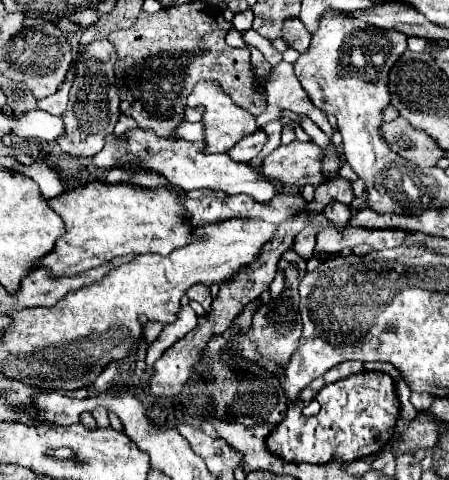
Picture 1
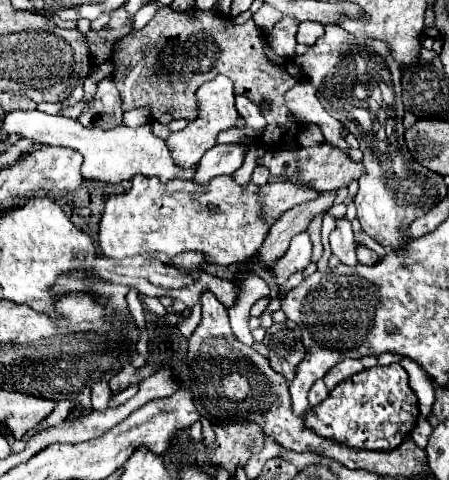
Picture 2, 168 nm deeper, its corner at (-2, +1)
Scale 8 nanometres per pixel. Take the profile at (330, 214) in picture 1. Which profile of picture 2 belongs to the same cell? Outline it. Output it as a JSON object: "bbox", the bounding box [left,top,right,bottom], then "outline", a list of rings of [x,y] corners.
{"bbox":[330,216,356,266],"outline":[[[346,216],[336,218],[336,228],[330,232],[330,248],[332,248],[332,254],[340,258],[340,262],[344,262],[348,266],[356,264],[354,232],[352,232],[350,220]]]}

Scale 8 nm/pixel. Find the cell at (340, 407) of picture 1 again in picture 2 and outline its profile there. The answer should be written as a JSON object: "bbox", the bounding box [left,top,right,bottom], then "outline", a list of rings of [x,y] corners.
{"bbox":[304,364,418,450],"outline":[[[400,364],[374,366],[362,370],[350,380],[338,384],[324,402],[318,404],[318,414],[310,408],[304,416],[306,428],[318,436],[334,440],[356,450],[394,450],[400,440],[410,434],[418,416],[418,400],[408,386],[408,374]]]}

